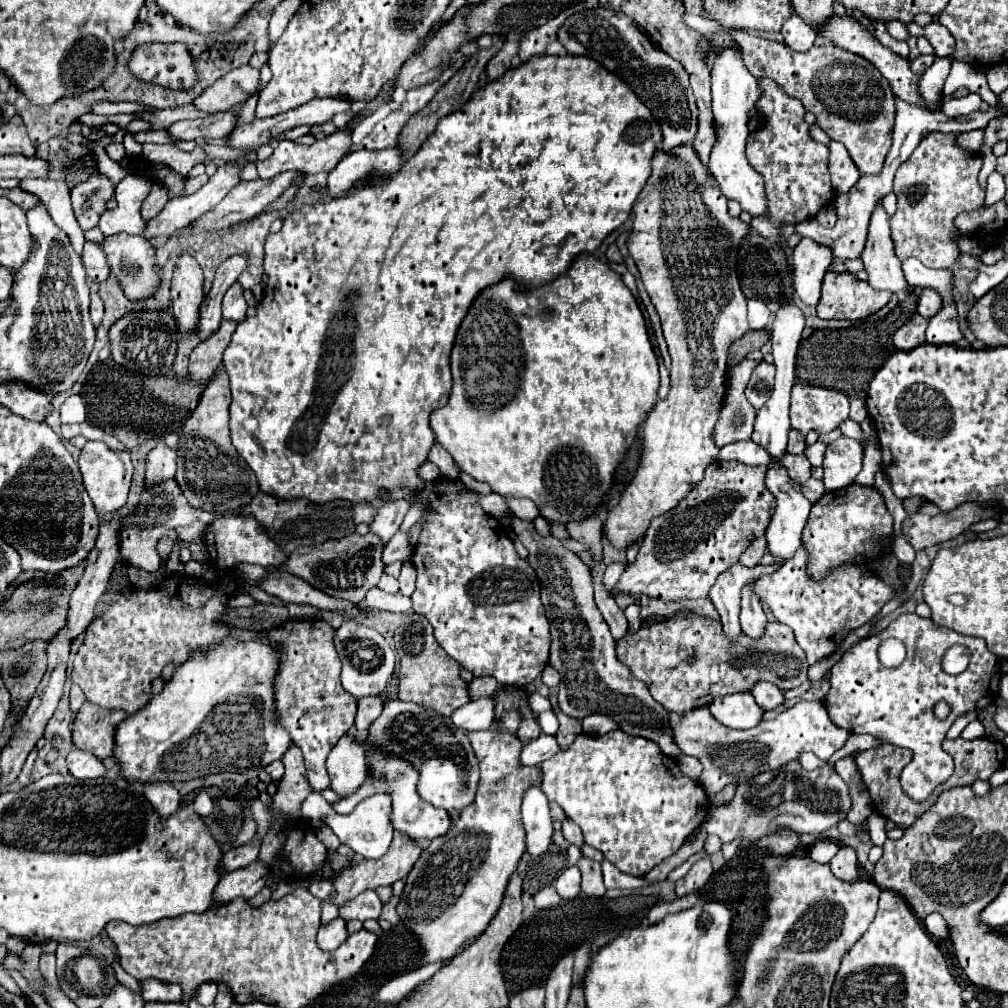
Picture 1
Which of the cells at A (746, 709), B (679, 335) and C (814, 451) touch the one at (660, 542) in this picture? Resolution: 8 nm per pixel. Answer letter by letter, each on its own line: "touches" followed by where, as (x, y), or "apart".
A: apart
B: touches (680, 501)
C: apart

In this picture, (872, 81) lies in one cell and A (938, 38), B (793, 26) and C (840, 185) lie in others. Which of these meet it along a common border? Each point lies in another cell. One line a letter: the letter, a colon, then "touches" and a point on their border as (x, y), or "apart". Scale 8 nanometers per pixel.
A: apart
B: touches (799, 51)
C: touches (849, 154)

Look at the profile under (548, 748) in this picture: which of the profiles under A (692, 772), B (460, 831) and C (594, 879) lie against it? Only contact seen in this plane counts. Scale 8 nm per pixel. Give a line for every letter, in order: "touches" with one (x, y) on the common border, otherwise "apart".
A: apart
B: touches (523, 763)
C: apart

